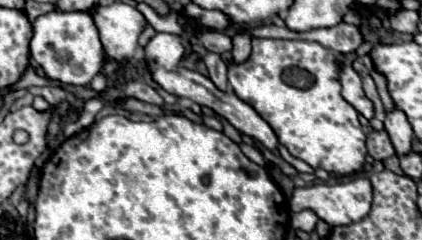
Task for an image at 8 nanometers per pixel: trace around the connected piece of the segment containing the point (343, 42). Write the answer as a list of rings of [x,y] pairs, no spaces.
[[[339,22],[337,26],[331,26],[331,28],[301,32],[297,38],[299,40],[315,40],[321,46],[331,48],[331,50],[341,52],[341,54],[355,52],[363,42],[363,34],[361,34],[359,26],[347,24],[347,22]]]

